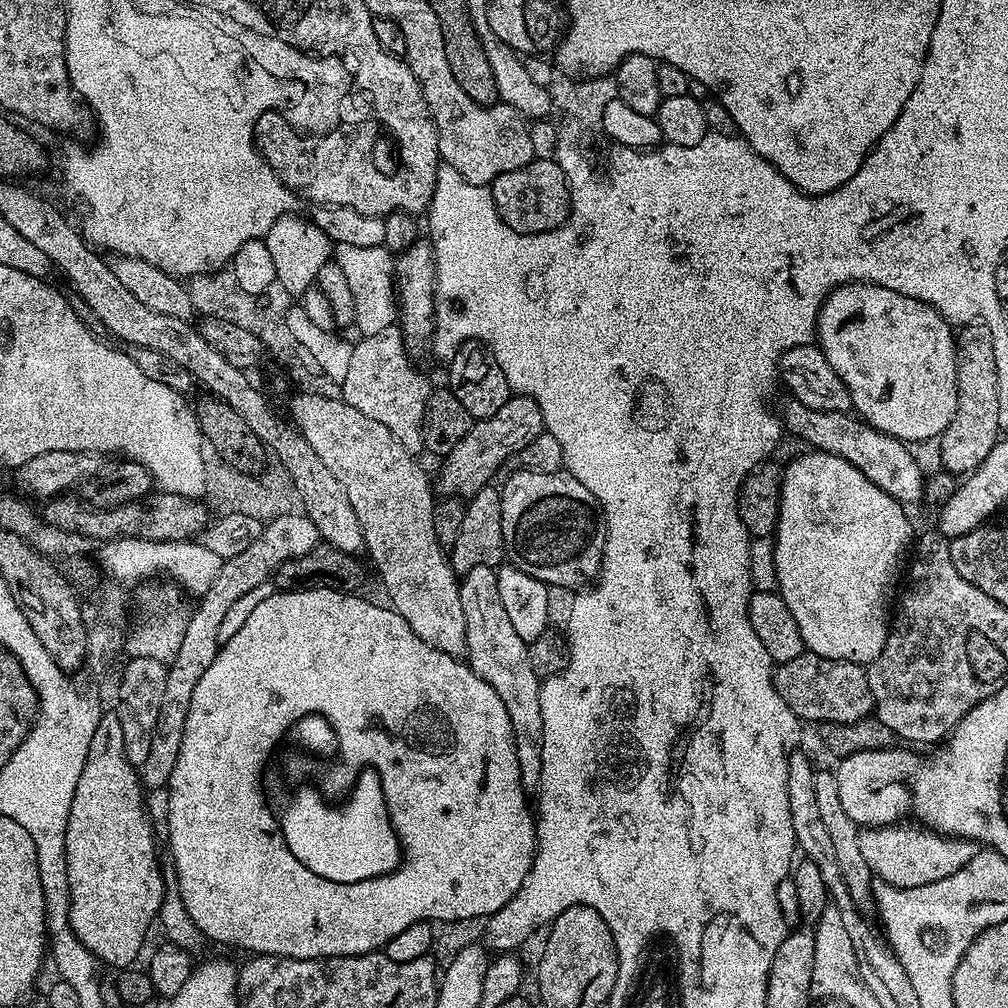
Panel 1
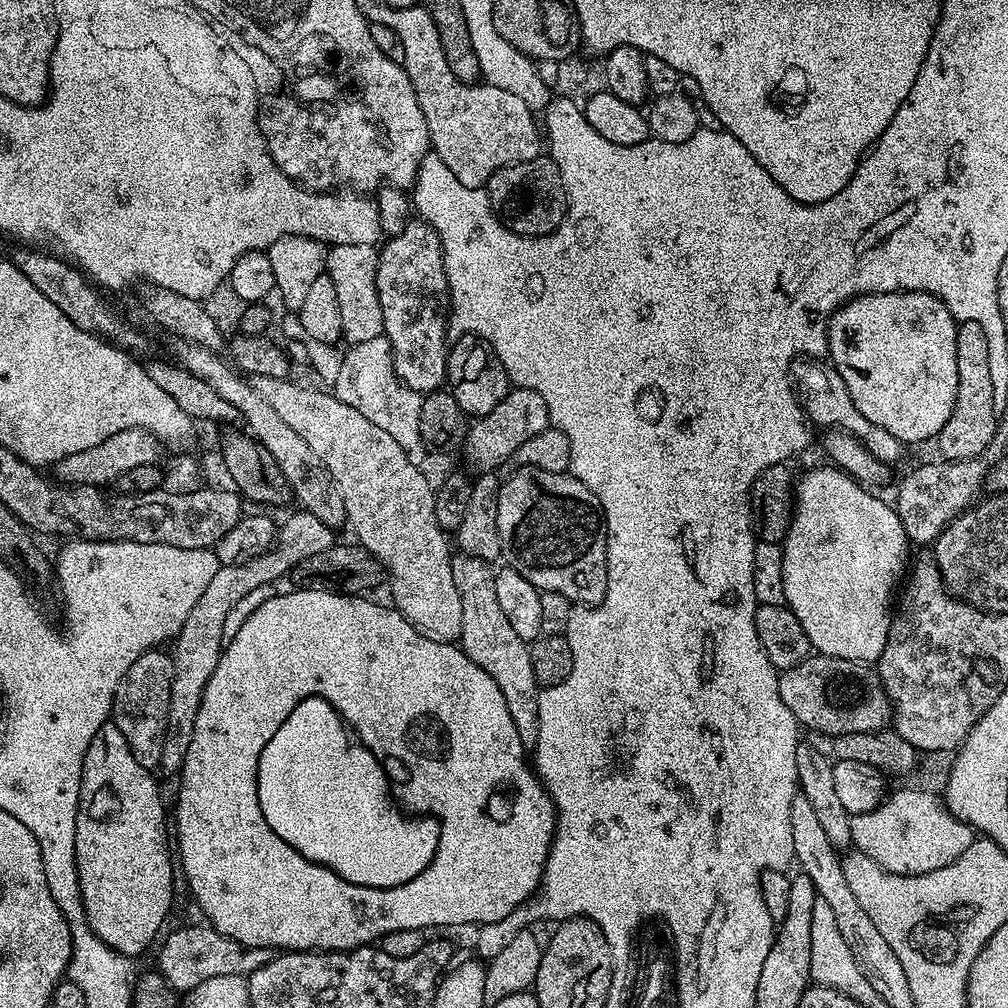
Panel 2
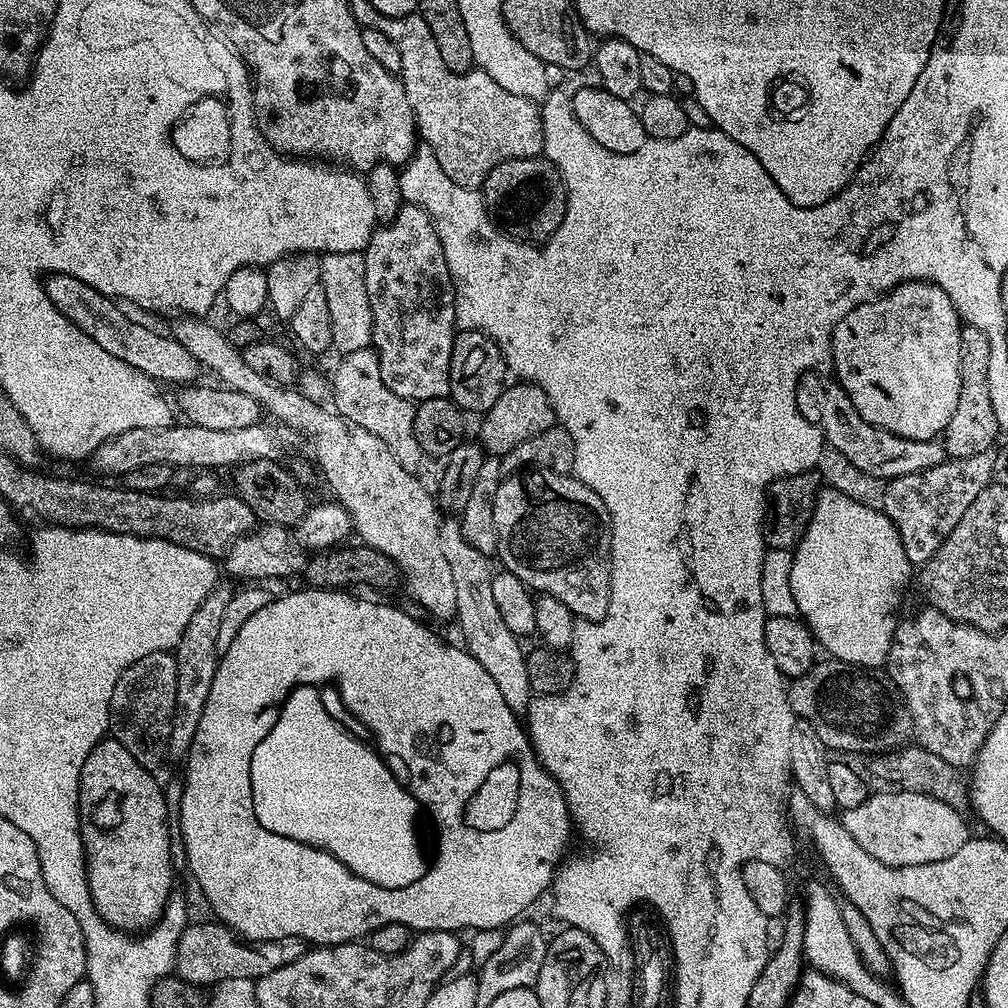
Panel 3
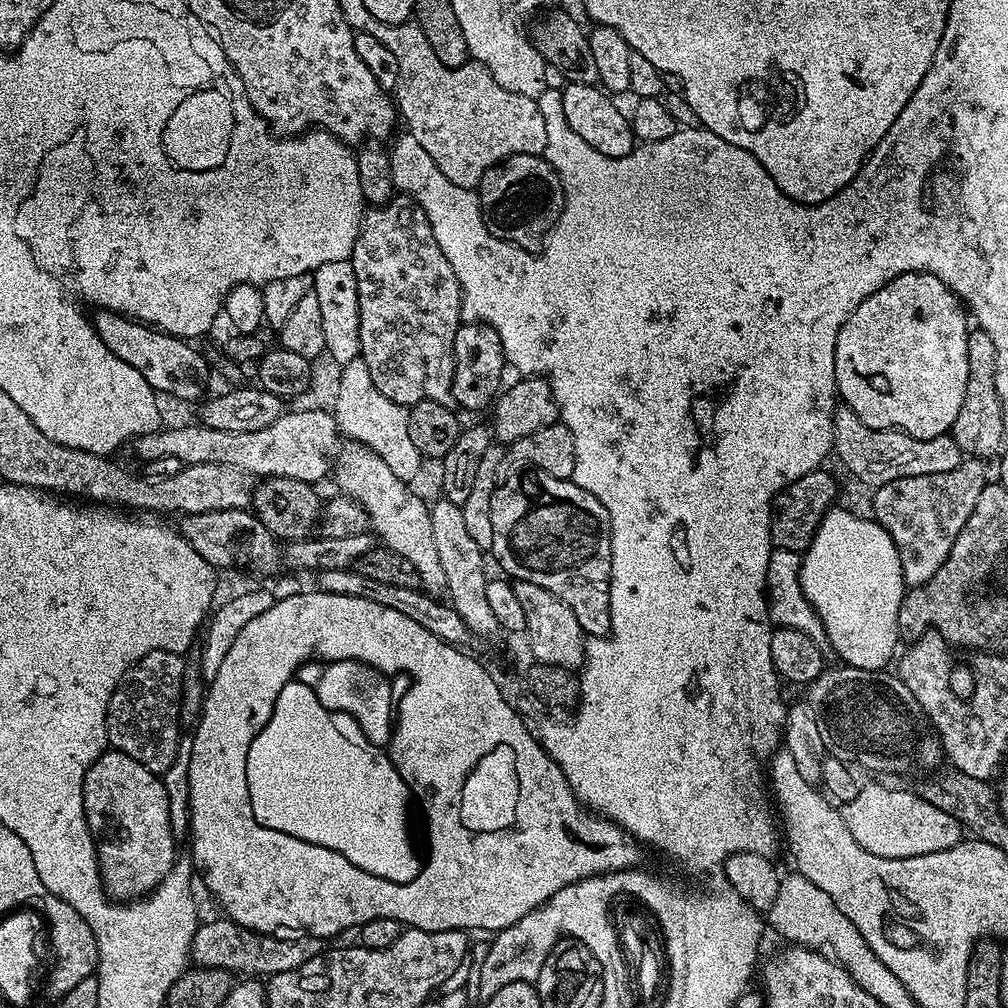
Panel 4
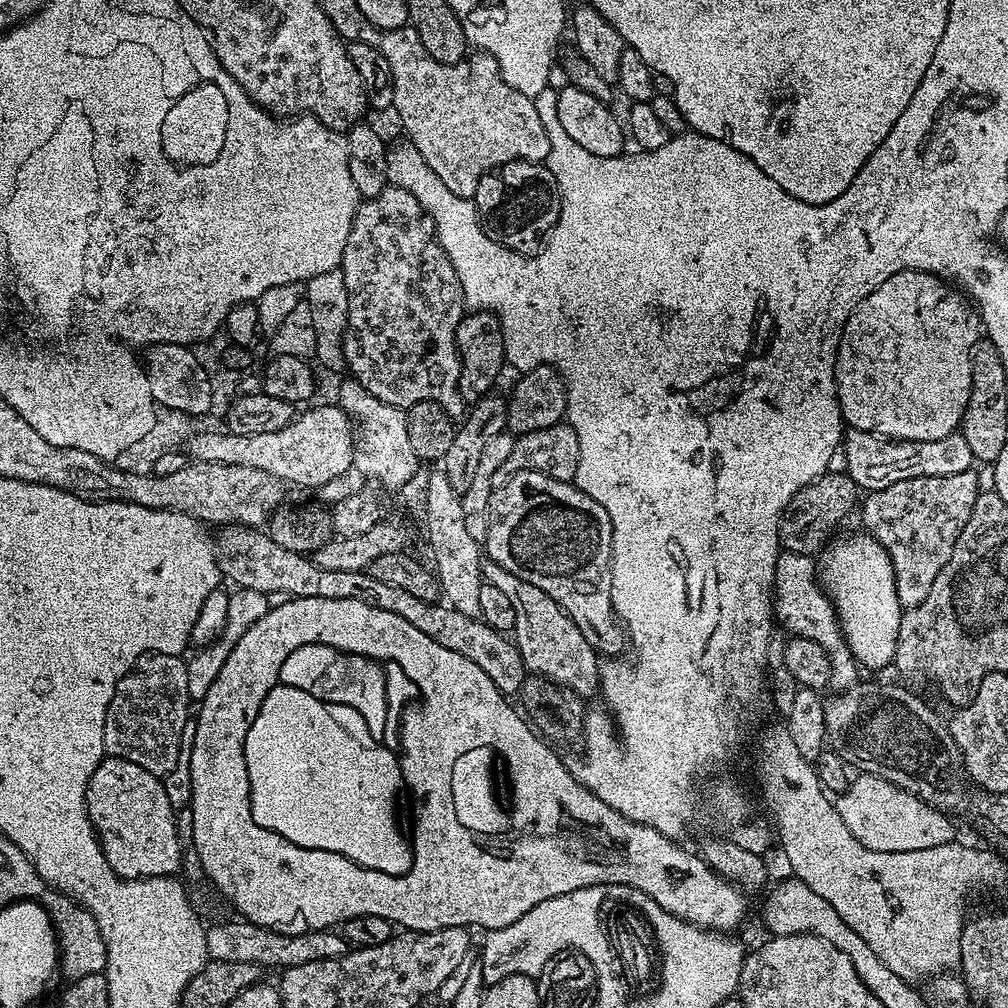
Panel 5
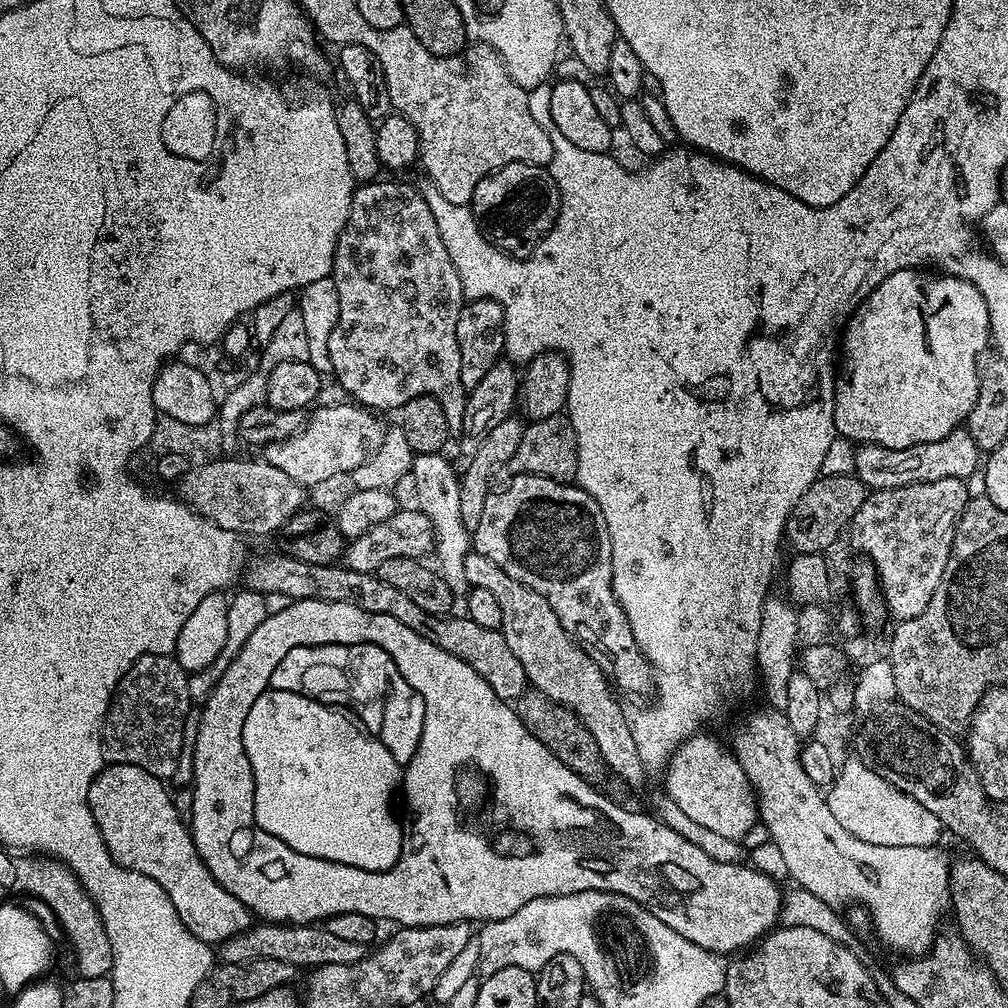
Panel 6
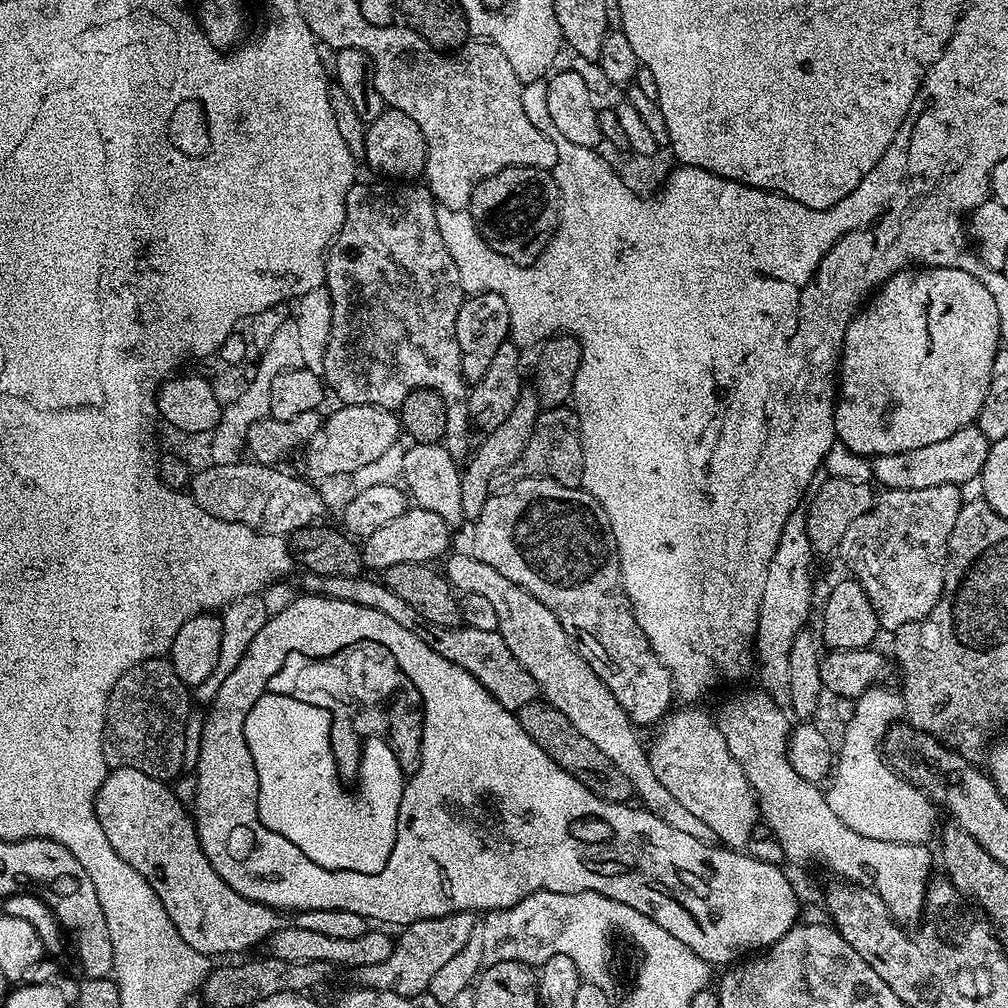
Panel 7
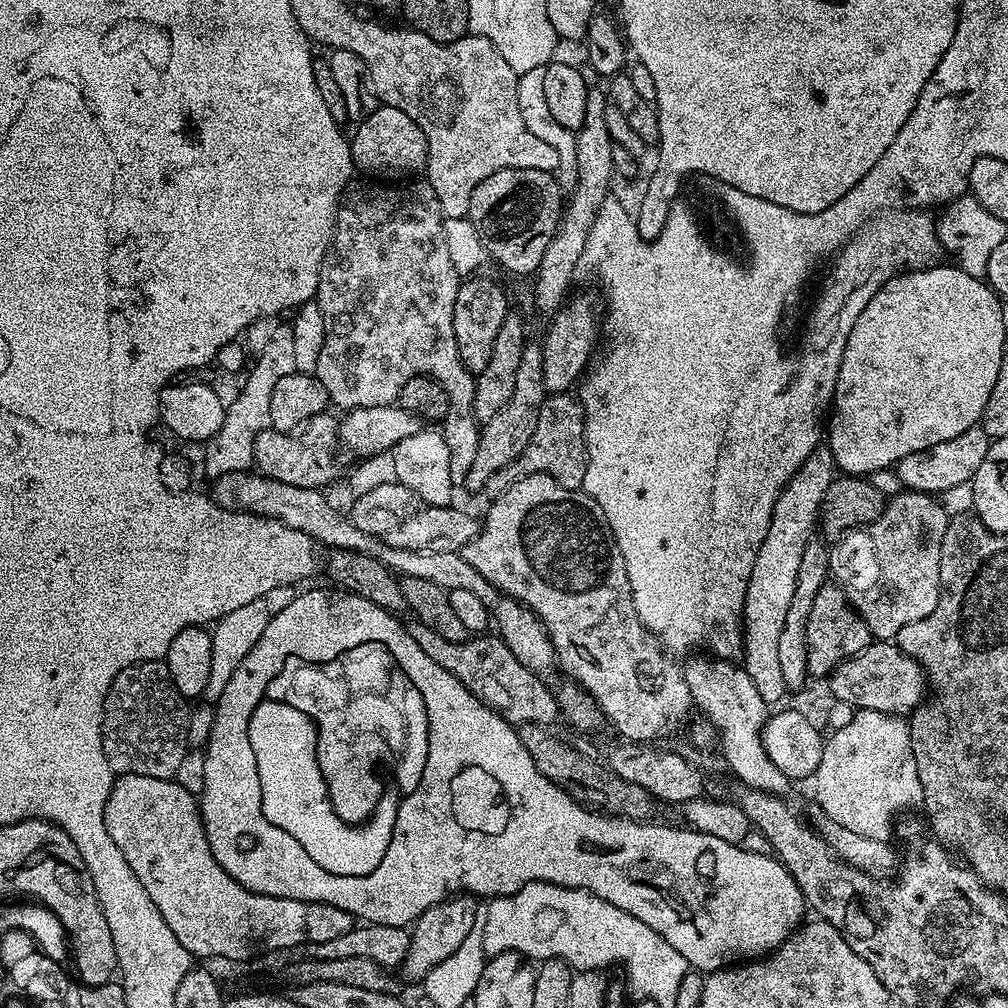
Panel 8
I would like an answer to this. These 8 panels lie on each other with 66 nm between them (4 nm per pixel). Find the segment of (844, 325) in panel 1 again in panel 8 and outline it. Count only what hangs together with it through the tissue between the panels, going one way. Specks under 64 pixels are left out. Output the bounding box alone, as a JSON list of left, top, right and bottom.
[826,266,1006,478]

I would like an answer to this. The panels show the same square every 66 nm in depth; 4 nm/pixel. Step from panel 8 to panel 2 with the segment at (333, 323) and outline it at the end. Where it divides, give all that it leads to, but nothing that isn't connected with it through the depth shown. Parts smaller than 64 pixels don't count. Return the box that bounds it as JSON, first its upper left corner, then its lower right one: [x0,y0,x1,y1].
[377,218,450,394]

